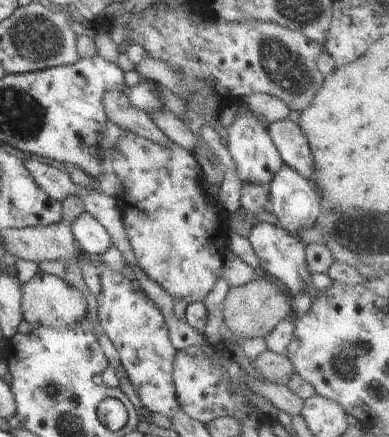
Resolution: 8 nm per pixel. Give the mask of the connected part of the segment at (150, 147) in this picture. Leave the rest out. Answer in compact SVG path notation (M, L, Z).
M126 131L113 157L114 175L119 177L124 191L118 198L121 205L124 231L134 254L138 269L155 281L173 301L181 299L187 304L203 304L222 276L227 251L227 213L201 185L200 166L190 152L179 145L152 143L135 133Z

